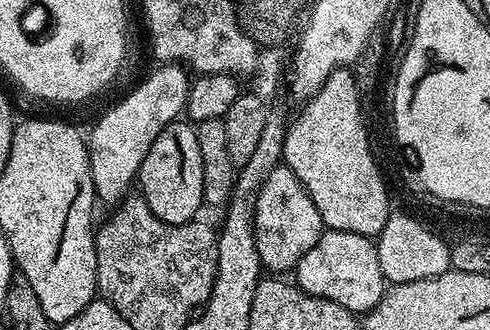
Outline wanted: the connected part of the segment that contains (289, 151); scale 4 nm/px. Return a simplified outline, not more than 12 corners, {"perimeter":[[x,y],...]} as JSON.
{"perimeter":[[332,70],[290,121],[282,163],[324,229],[375,238],[392,197],[361,90]]}

